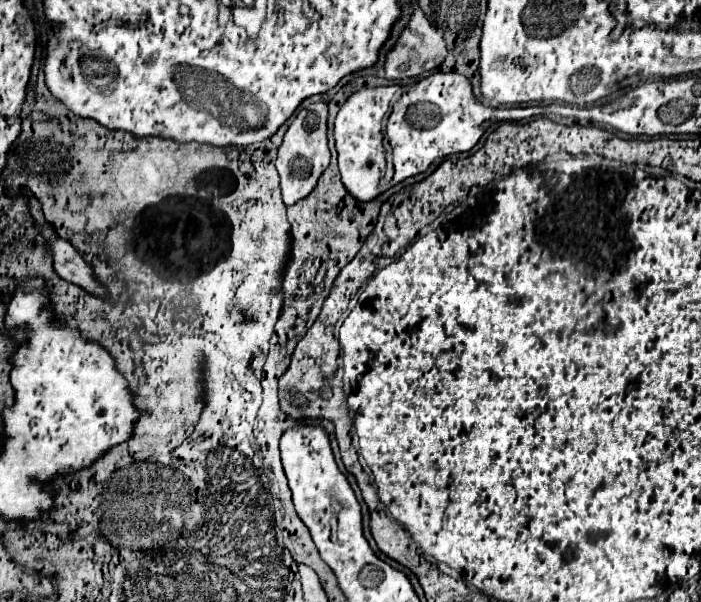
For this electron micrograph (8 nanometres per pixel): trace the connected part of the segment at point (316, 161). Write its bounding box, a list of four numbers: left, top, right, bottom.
[276,103,330,205]

